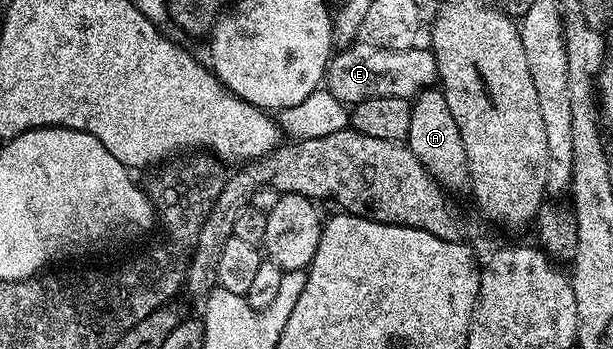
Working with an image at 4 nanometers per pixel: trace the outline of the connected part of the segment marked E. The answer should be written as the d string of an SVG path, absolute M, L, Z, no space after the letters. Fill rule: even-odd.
M361 41L341 48L326 69L325 90L342 103L353 105L372 97L400 97L413 100L420 92L433 88L438 66L433 50L422 45L378 45ZM426 50L426 51L425 51Z

